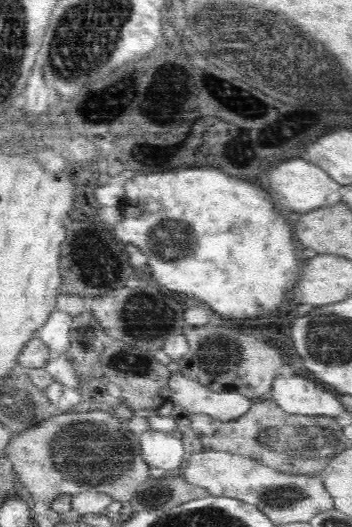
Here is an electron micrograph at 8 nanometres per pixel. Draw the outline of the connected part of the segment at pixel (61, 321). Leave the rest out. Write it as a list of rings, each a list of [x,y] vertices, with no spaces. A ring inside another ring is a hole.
[[[55,309],[37,329],[37,336],[53,352],[54,355],[65,356],[71,347],[72,316]]]

